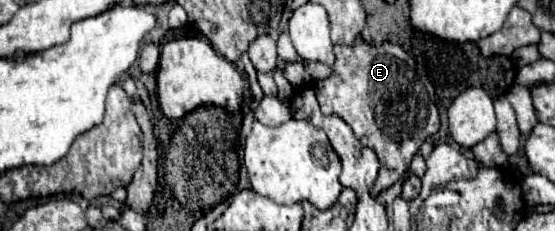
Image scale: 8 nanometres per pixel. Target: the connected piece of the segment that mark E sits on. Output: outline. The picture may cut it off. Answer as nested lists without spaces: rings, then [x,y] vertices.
[[[359,37],[349,47],[335,45],[333,51],[337,57],[333,73],[315,83],[315,95],[325,115],[339,115],[353,129],[355,137],[377,153],[379,177],[371,187],[371,197],[377,197],[407,173],[411,157],[427,137],[425,131],[439,131],[439,115],[437,127],[427,127],[429,111],[435,107],[435,91],[429,79],[419,77],[415,59],[399,45],[383,43],[373,47]]]

